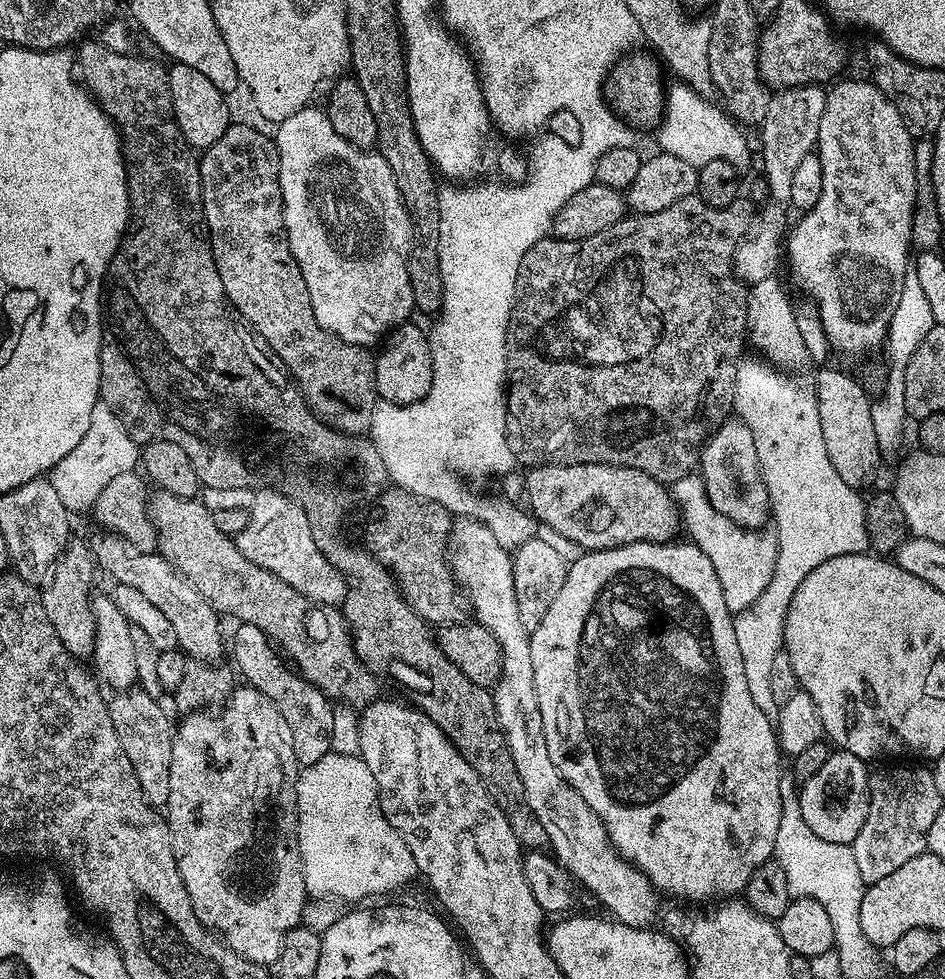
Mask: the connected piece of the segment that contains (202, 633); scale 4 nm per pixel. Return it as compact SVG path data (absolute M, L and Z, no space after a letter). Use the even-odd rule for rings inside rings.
M100 534L96 541L91 541L90 551L101 573L109 572L116 584L134 586L146 594L146 599L154 602L162 614L174 626L176 642L185 656L196 662L212 662L220 651L225 651L226 640L220 637L221 617L198 590L190 583L171 562L156 552L137 552L133 544L123 540L121 536Z

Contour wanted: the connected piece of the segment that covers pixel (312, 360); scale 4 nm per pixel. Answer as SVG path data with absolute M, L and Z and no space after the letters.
M231 123L222 138L203 149L198 161L198 189L202 192L204 203L204 226L228 301L240 311L240 315L254 329L255 335L267 345L271 355L279 361L283 371L303 394L314 415L348 436L371 433L374 410L378 403L376 358L365 345L351 344L330 334L330 330L318 326L318 318L314 318L314 306L310 302L310 290L306 290L306 278L302 278L302 270L298 270L298 262L288 245L288 231L284 229L280 159L275 139L260 134L250 126Z

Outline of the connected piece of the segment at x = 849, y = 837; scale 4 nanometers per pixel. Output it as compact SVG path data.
M843 750L829 751L826 763L814 773L814 778L803 781L799 789L802 818L810 830L822 842L834 842L851 846L854 838L858 838L858 830L862 830L862 822L866 822L868 813L868 777L870 768L865 761L854 754Z

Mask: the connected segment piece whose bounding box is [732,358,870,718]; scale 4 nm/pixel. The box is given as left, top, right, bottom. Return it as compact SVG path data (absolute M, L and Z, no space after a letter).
M741 359L736 368L732 407L738 419L750 430L750 434L754 434L754 450L758 450L760 473L766 482L770 516L771 519L776 519L776 565L774 578L770 578L770 586L766 586L766 590L762 590L762 594L746 610L735 613L734 638L738 638L738 650L742 653L746 687L750 690L754 703L758 705L758 710L772 718L775 717L778 706L770 690L770 673L775 656L784 646L784 623L788 607L794 598L794 590L798 590L806 574L810 574L810 570L818 570L822 562L830 562L830 558L838 558L842 554L868 552L870 545L864 513L865 497L860 497L861 493L857 489L842 482L830 464L822 440L815 391L811 387L804 388L802 381L791 380L788 377L791 375L769 366L763 359L748 359Z

